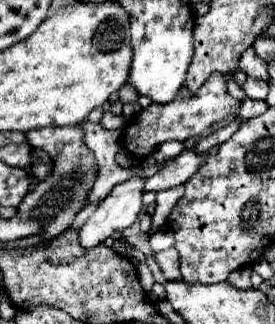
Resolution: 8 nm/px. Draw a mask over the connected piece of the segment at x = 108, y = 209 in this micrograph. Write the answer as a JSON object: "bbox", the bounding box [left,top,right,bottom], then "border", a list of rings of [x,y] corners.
{"bbox":[79,175,147,247],"border":[[[133,175],[111,189],[111,193],[99,203],[97,211],[79,231],[79,241],[83,247],[95,247],[115,231],[123,231],[137,221],[143,207],[141,197],[145,181],[147,179],[143,175]]]}

